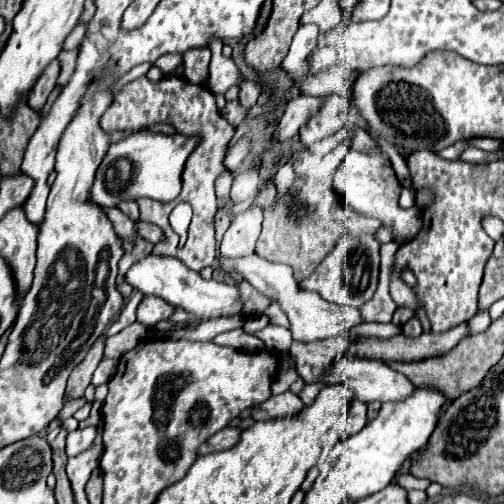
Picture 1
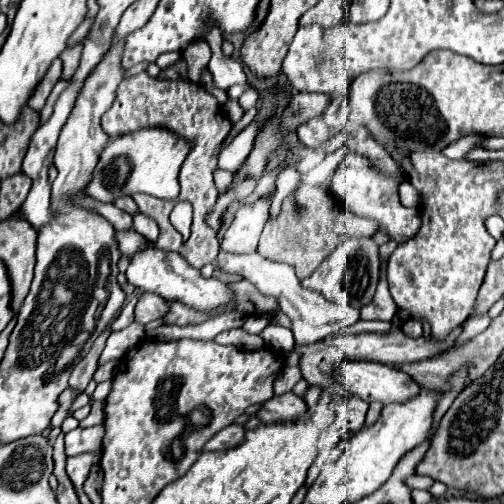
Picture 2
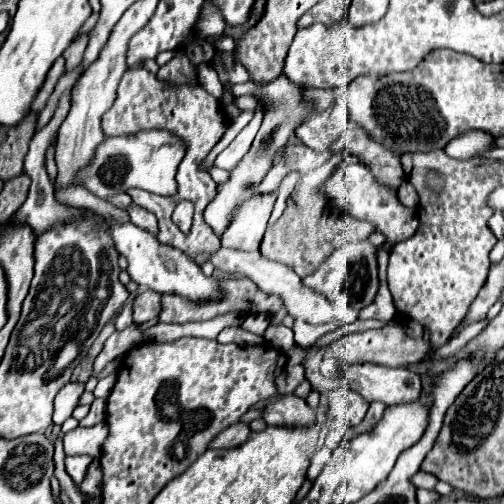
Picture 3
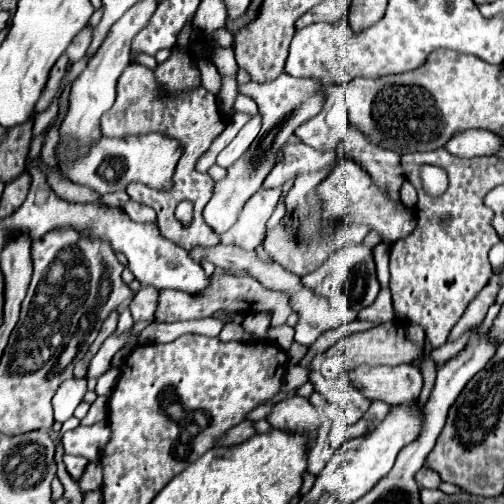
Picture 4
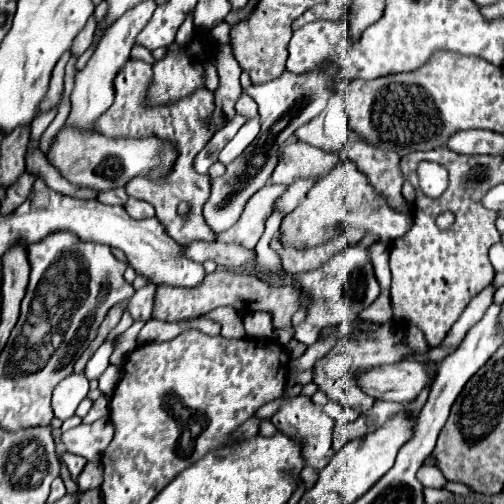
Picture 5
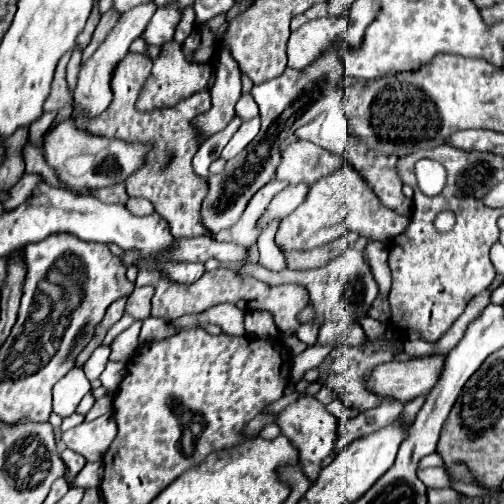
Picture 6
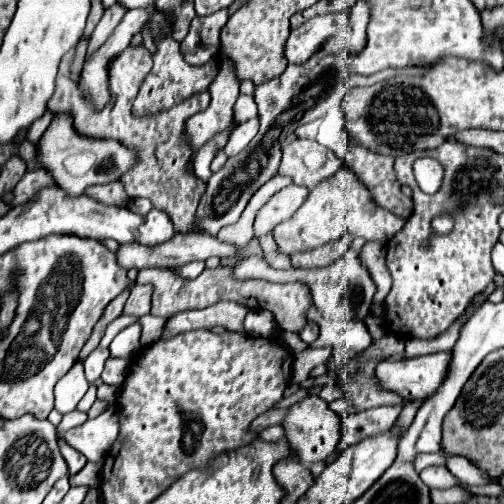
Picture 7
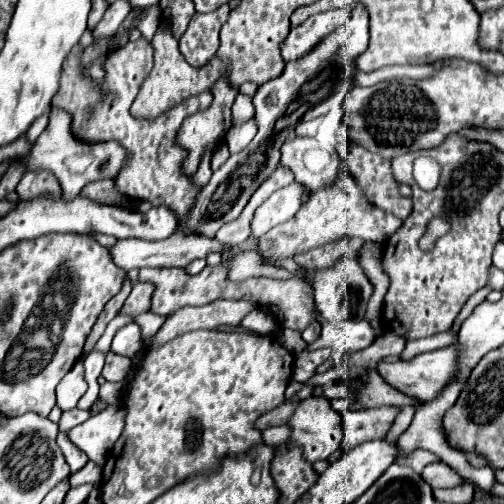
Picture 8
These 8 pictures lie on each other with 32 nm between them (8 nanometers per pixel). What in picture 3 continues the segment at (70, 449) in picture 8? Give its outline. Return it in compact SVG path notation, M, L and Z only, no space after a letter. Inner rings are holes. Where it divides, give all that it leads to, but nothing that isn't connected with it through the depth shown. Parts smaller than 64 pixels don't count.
M68 456L66 458L66 472L72 476L74 484L78 486L82 484L90 464L92 464L92 456Z

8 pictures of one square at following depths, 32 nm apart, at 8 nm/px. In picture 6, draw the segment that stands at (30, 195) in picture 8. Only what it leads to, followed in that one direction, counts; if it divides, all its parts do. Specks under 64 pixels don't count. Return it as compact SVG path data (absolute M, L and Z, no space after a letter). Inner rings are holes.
M24 174L24 176L18 180L18 184L16 184L14 188L10 188L10 192L8 192L10 198L4 202L4 212L10 212L10 210L14 210L16 206L24 204L24 200L30 198L30 194L32 194L32 190L36 188L38 182L42 182L42 176L38 176L38 174Z

